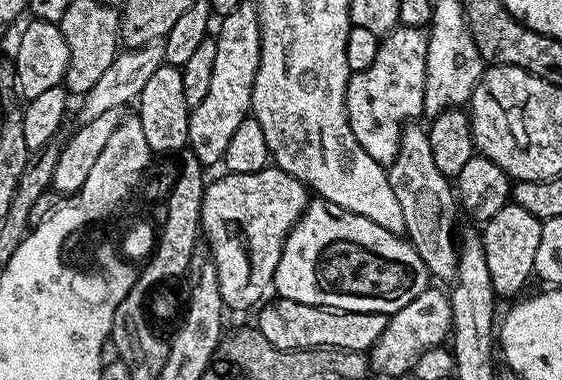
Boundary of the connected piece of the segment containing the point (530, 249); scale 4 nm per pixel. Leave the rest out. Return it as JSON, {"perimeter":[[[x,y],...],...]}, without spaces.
{"perimeter":[[[514,201],[508,202],[488,223],[482,224],[481,238],[485,249],[485,262],[489,264],[489,277],[493,277],[496,296],[515,295],[535,275],[537,245],[541,245],[543,224],[529,209],[521,209]]]}

